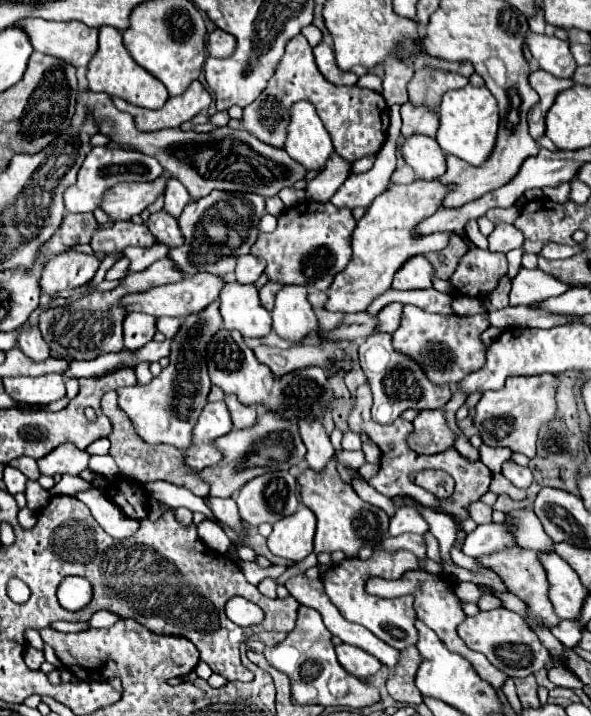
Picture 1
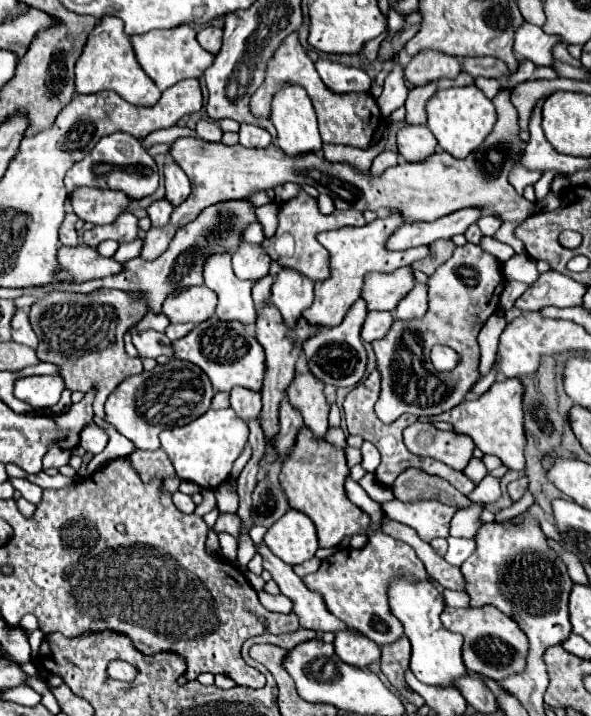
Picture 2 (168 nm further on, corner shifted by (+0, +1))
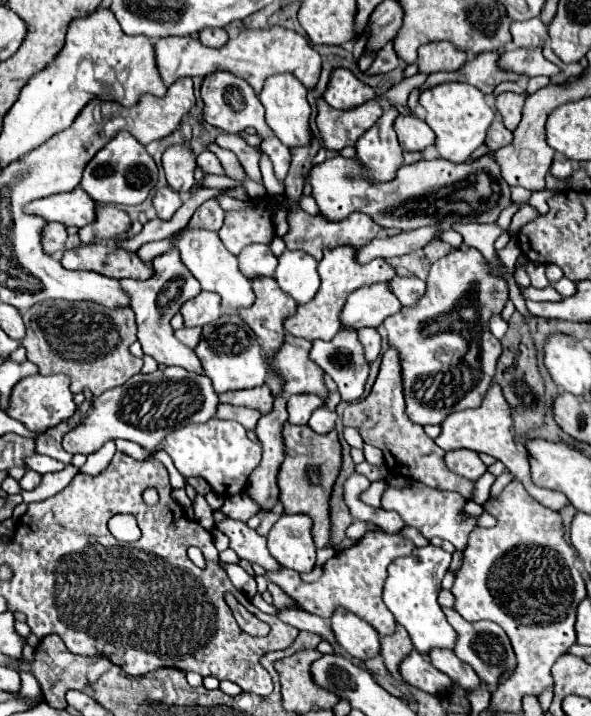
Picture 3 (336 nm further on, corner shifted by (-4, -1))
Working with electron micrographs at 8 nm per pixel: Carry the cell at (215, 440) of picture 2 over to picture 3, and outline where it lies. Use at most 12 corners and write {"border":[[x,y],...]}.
{"border":[[238,421],[172,431],[166,453],[218,495],[244,491],[262,459]]}

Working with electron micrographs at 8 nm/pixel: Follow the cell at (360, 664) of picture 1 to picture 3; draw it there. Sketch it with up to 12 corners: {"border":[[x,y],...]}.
{"border":[[348,609],[330,619],[336,641],[352,659],[380,653],[376,629]]}

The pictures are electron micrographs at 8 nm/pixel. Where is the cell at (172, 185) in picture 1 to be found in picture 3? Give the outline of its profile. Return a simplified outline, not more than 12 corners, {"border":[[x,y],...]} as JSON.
{"border":[[186,143],[170,145],[162,155],[168,185],[188,193],[196,157]]}

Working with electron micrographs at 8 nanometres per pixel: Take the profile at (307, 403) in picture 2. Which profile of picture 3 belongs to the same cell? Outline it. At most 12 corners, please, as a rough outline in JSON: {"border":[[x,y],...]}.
{"border":[[284,341],[272,369],[290,395],[326,399],[324,371],[308,351]]}

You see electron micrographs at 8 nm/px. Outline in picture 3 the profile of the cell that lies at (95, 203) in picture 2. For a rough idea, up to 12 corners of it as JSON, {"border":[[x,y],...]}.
{"border":[[80,187],[24,207],[48,223],[84,227],[96,203]]}

